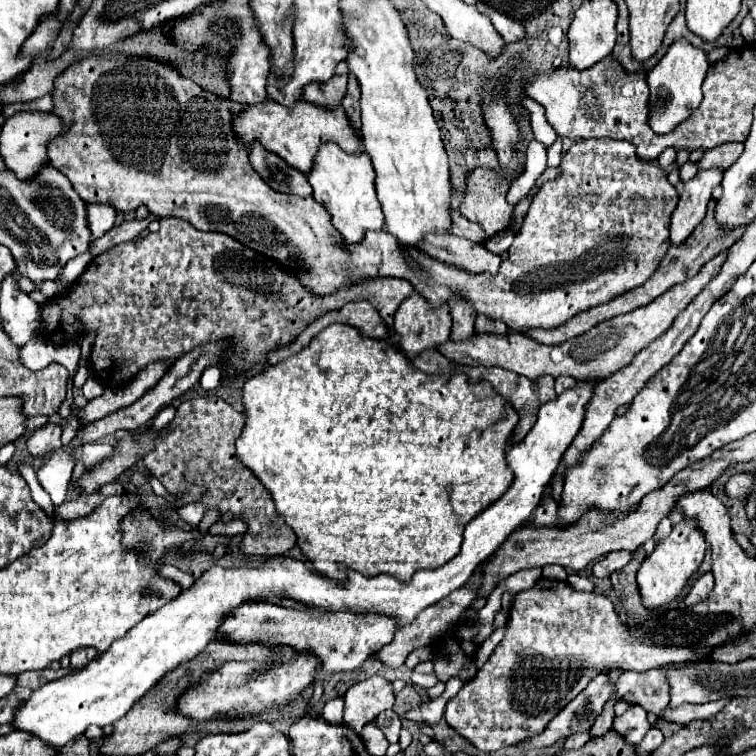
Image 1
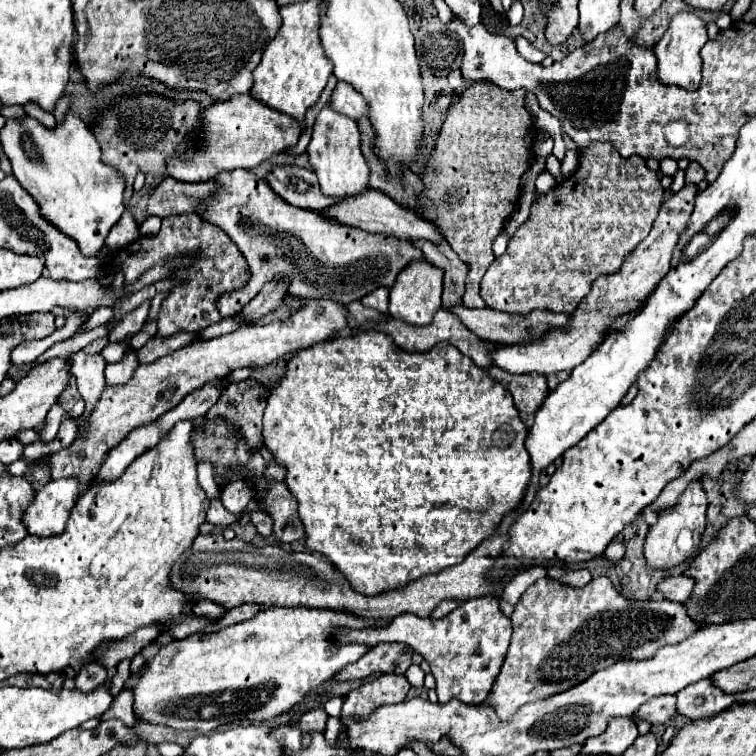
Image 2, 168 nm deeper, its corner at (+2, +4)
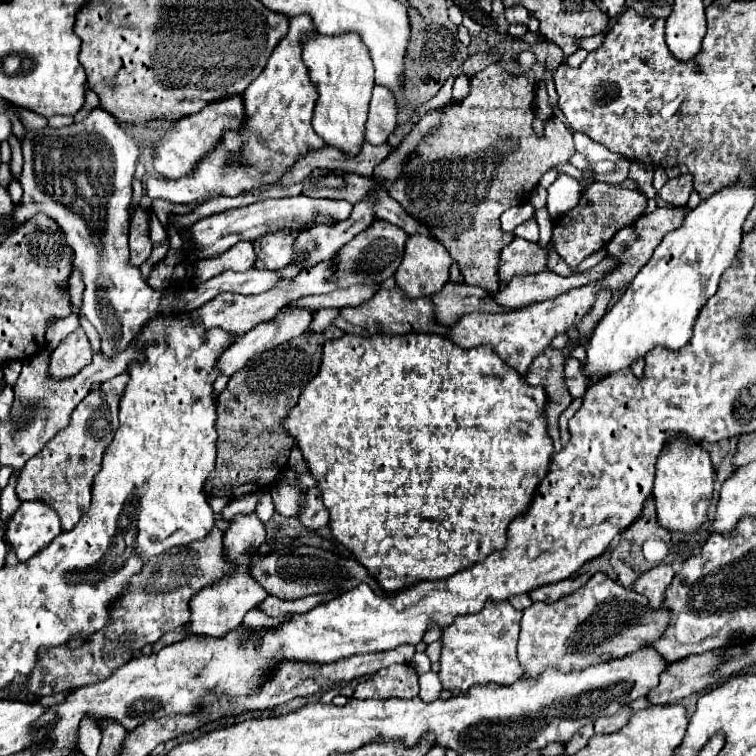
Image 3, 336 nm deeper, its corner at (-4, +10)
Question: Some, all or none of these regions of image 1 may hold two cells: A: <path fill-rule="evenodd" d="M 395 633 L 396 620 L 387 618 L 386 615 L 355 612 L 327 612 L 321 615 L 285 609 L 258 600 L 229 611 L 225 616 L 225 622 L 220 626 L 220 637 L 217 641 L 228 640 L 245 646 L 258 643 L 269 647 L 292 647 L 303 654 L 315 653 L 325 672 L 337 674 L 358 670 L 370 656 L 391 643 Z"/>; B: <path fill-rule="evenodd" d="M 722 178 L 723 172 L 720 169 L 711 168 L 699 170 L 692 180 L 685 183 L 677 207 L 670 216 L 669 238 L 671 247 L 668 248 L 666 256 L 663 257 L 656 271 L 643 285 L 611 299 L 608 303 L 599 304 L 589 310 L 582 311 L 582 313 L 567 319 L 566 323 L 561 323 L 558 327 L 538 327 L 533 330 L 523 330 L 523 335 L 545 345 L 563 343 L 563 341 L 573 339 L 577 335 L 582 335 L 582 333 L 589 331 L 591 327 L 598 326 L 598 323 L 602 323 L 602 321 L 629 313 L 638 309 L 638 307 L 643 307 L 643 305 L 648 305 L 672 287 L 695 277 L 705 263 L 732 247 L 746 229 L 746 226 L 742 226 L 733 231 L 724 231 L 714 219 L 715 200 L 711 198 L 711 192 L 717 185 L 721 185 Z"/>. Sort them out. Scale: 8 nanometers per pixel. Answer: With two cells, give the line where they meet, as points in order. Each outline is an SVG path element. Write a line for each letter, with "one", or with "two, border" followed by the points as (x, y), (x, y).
A: one
B: two, border (712, 199), (706, 207), (702, 220), (693, 231), (681, 243), (671, 246)

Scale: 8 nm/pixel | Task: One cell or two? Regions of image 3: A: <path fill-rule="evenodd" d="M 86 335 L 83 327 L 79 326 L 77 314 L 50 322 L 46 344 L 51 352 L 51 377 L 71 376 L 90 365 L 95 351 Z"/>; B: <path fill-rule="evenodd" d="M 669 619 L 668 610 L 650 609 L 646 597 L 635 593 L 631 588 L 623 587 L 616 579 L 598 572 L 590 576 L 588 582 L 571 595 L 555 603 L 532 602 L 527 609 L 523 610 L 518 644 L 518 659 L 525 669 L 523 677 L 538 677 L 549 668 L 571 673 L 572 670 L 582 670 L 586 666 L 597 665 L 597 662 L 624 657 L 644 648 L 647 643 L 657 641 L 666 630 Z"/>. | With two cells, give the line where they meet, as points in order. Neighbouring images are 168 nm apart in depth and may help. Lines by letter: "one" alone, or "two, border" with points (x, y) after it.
A: two, border (78, 325), (64, 338), (51, 352)
B: one

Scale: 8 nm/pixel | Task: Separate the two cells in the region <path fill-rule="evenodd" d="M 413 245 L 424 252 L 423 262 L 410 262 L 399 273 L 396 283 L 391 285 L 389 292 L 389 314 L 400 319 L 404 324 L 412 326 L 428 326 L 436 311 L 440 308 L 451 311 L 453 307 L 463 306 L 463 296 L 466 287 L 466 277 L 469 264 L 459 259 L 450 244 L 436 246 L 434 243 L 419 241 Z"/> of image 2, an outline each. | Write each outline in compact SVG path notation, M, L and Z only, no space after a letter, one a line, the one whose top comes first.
M419 241L413 242L413 245L421 248L426 261L443 271L441 308L451 311L453 307L463 306L469 264L459 259L450 244L436 246L434 243Z
M423 260L423 262L410 262L399 273L396 283L391 285L389 292L389 314L392 318L400 319L404 324L412 326L428 326L436 311L441 308L443 293L443 271Z

